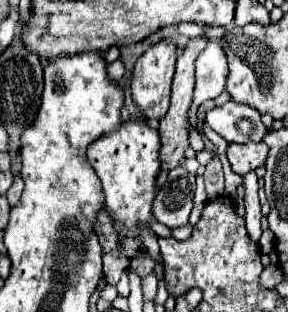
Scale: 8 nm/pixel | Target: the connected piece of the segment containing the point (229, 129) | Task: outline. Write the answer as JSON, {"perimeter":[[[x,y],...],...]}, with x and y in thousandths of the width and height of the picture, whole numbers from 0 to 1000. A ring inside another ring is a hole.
{"perimeter":[[[813,321],[729,353],[715,365],[715,397],[757,423],[778,449],[819,462],[903,455],[924,436],[924,404],[903,385],[903,359],[826,333]]]}

